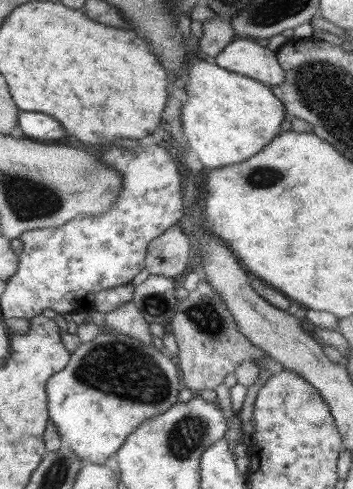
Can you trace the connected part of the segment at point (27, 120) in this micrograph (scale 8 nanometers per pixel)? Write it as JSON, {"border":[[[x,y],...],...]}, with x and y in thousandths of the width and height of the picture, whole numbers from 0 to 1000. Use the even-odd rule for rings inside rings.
{"border":[[[54,227],[51,258],[57,276],[96,284],[99,288],[167,286],[187,270],[173,262],[161,245],[119,229]]]}

